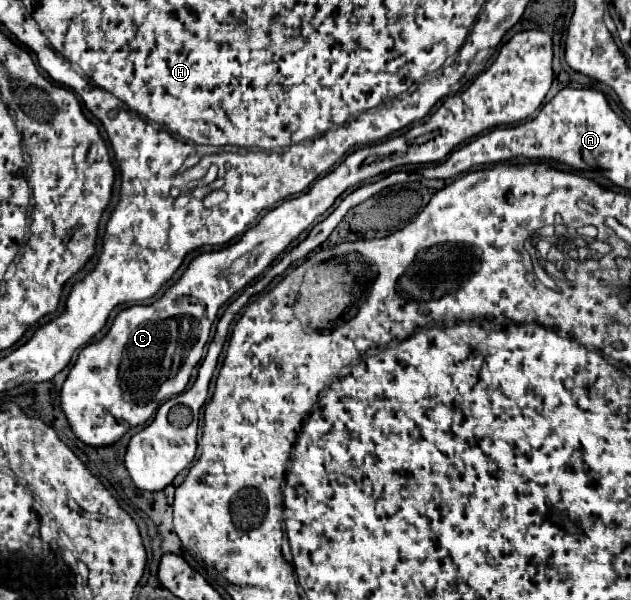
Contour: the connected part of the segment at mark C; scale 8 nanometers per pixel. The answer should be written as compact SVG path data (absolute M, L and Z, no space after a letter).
M522 30L514 34L500 48L496 62L482 72L468 90L446 98L442 106L424 122L410 126L400 136L354 150L338 168L316 180L308 192L288 198L266 212L262 220L248 228L238 242L220 250L198 254L188 264L180 280L176 280L160 300L124 308L114 318L104 338L82 348L62 386L62 410L76 438L90 446L114 444L132 426L150 420L164 400L180 394L186 388L194 366L202 358L204 344L210 338L210 328L218 318L218 310L234 294L256 280L350 186L382 172L390 172L398 166L440 162L458 144L482 134L488 128L528 120L540 108L552 86L552 58L554 42L548 32Z

